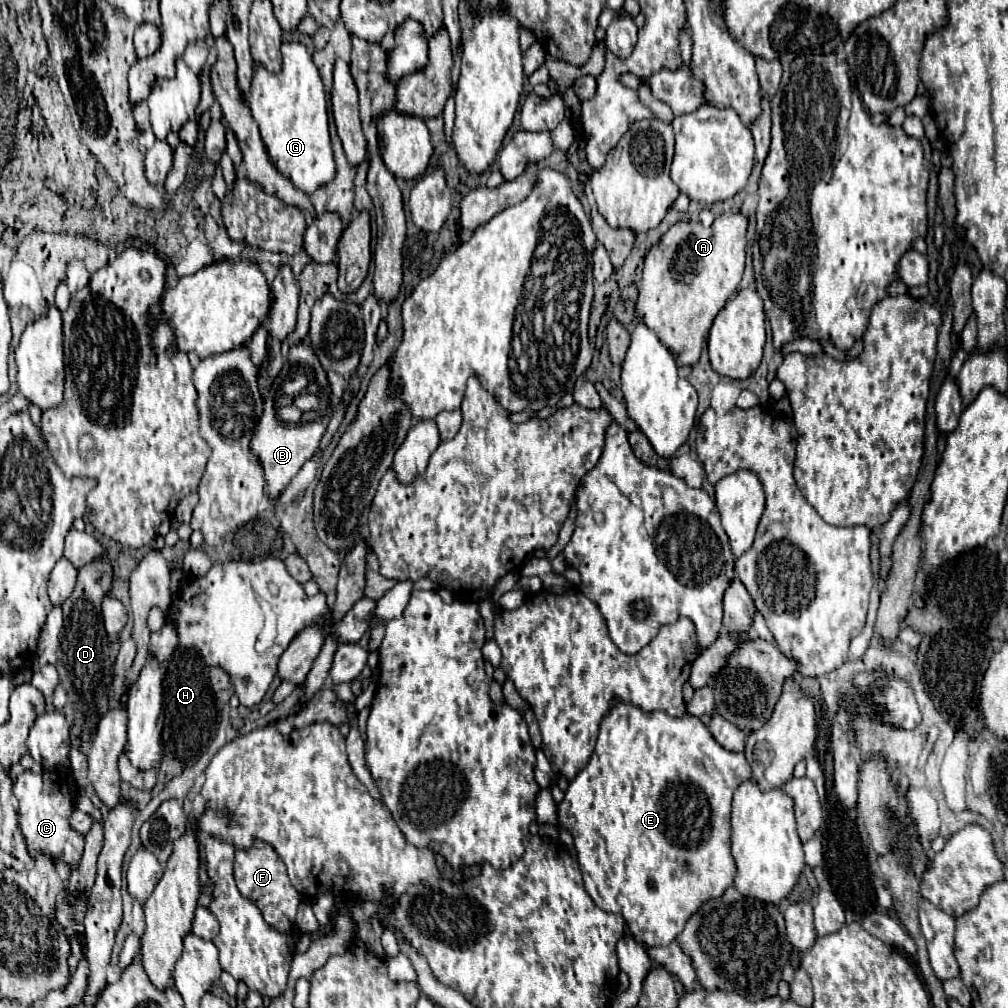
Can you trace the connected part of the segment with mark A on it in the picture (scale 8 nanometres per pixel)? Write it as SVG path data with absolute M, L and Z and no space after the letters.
M742 212L722 214L710 227L680 220L646 254L636 312L682 366L698 362L712 320L742 280L748 224Z

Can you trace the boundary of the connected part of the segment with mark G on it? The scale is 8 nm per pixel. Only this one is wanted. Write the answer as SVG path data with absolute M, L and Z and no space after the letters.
M284 42L282 44L282 70L278 74L270 74L264 66L254 68L252 88L248 92L248 106L252 110L254 120L260 126L262 142L266 146L266 152L270 154L270 160L274 162L276 170L280 174L286 174L298 190L312 194L318 186L324 186L336 178L336 162L332 156L332 144L328 134L328 102L322 86L322 78L318 74L318 68L312 62L312 56L306 52L304 44L300 42Z

